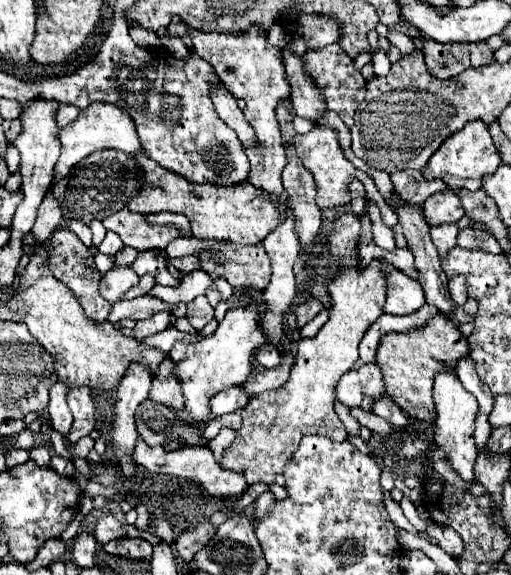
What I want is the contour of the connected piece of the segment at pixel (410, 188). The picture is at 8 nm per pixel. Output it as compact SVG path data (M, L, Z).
M414 170L394 172L394 174L390 174L390 178L392 178L396 194L404 202L410 202L410 204L422 204L434 192L442 192L444 188L448 188L440 180L432 180L432 182L422 180L422 174L414 172Z

